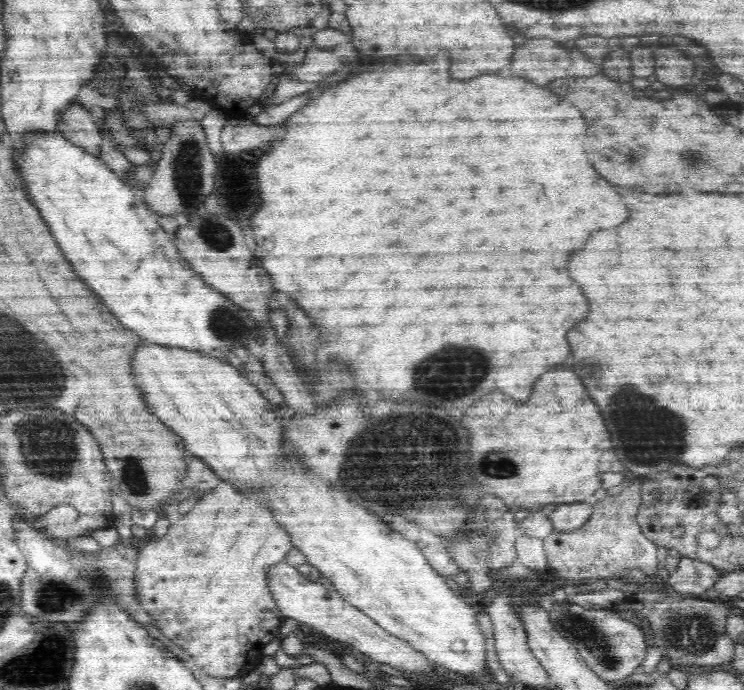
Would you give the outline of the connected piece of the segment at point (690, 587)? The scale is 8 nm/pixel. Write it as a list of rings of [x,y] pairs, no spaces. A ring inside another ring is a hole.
[[[682,556],[676,560],[676,568],[669,572],[667,586],[682,595],[703,596],[726,570],[698,558]]]

